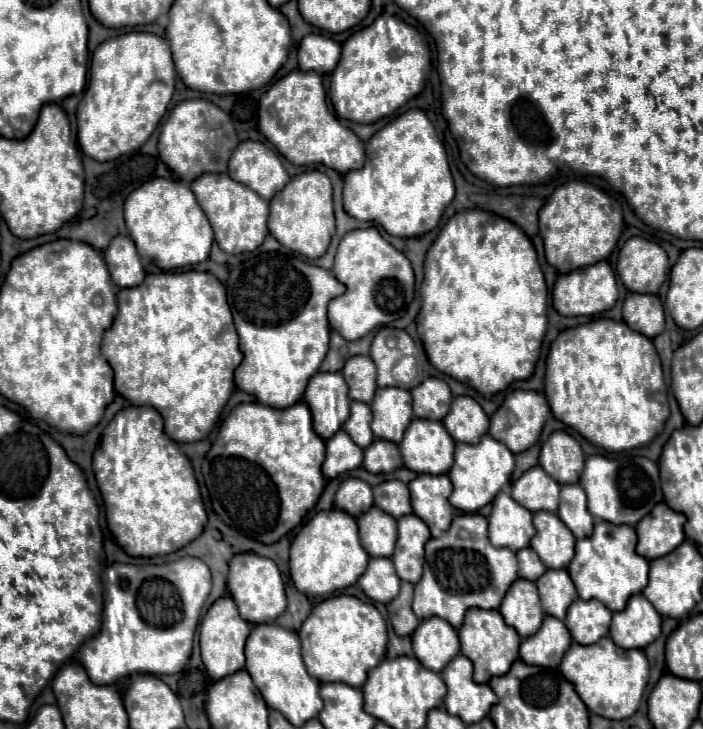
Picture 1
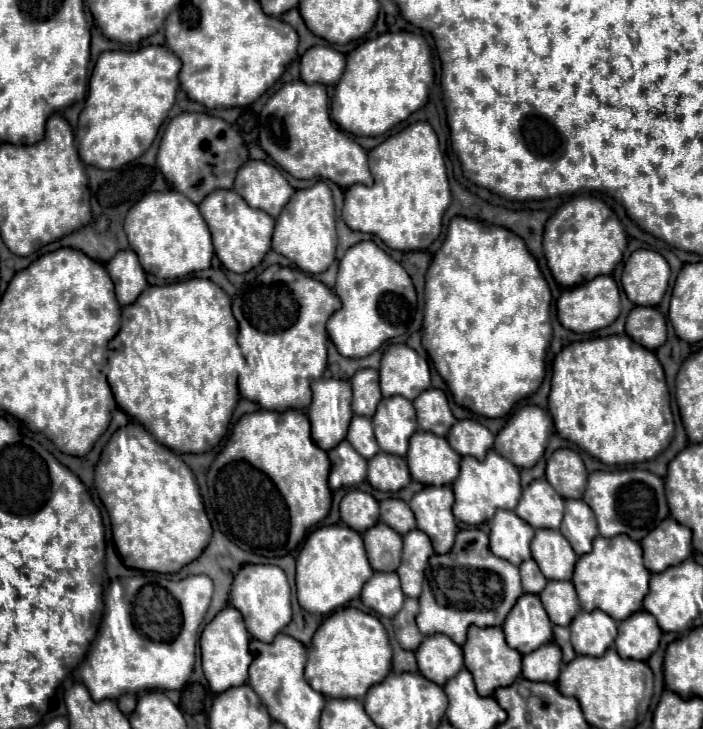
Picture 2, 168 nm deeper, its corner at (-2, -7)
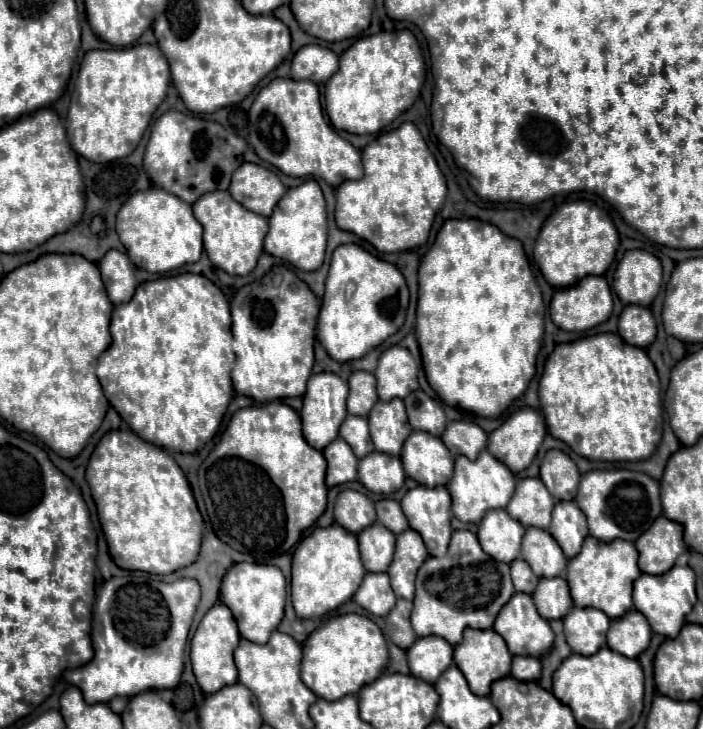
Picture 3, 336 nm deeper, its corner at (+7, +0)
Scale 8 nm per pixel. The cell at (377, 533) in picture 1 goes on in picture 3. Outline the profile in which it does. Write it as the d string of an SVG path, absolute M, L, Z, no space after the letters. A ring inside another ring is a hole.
M375 523L371 529L363 529L363 533L357 535L359 549L361 549L361 561L369 573L383 573L389 569L393 561L395 551L395 535L389 529L383 529L383 525Z

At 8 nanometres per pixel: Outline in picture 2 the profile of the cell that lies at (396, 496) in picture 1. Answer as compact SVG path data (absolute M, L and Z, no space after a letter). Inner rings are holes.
M386 498L380 502L380 520L384 520L384 524L388 524L390 528L396 528L396 532L400 534L416 528L412 510L400 498Z

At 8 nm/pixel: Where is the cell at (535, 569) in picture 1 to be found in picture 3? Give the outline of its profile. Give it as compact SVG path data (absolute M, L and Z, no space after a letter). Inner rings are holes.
M515 559L511 563L511 579L517 593L533 593L539 579L533 575L531 567L523 559Z

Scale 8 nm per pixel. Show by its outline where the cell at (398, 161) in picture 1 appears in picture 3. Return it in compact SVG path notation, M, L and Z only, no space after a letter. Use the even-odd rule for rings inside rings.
M403 123L399 129L381 133L375 141L371 141L363 149L363 167L365 167L365 175L361 179L345 181L335 189L337 227L343 231L351 231L357 237L369 241L381 253L399 253L425 245L429 239L433 219L443 207L447 185L419 129L413 123Z

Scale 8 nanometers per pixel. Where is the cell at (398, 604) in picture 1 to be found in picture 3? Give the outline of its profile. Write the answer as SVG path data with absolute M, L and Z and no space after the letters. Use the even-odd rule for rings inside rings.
M397 599L395 609L391 609L391 613L385 617L387 627L385 627L385 635L401 649L407 649L413 645L413 641L417 639L415 631L411 629L409 623L409 615L411 615L413 603L407 599Z

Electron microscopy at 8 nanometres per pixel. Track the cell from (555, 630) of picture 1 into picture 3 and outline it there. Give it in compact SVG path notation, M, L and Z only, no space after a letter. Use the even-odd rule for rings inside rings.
M513 657L511 675L517 681L539 681L541 661L531 661L531 657Z

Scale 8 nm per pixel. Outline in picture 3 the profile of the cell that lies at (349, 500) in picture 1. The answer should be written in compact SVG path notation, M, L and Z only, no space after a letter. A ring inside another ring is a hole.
M345 489L335 501L335 521L351 533L359 533L375 523L373 501L357 491Z

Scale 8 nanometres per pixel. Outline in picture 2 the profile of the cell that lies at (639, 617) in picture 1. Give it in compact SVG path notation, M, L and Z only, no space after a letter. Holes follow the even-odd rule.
M638 610L630 618L620 622L620 636L616 636L616 650L624 658L648 660L650 654L658 648L660 636L662 630L656 618L646 610Z

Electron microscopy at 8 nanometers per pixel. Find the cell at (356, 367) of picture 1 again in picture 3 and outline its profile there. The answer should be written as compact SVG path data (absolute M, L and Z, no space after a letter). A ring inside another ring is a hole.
M355 371L349 377L349 397L347 397L347 411L351 415L367 417L371 407L377 401L375 391L375 375L369 371Z

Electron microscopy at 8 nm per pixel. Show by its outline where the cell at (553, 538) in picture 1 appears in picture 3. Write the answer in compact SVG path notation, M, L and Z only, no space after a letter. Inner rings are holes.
M527 529L521 557L535 569L537 577L557 577L567 567L567 557L563 557L555 539L543 529Z

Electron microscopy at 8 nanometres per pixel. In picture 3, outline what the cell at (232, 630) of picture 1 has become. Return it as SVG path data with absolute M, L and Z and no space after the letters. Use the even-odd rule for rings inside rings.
M223 603L213 605L201 619L201 623L191 639L191 651L189 651L193 673L195 673L199 687L203 689L203 693L207 693L207 695L217 693L223 685L233 685L237 681L233 651L235 651L239 639L241 637L239 637L235 619L231 615L231 609L227 609L227 605L223 605Z

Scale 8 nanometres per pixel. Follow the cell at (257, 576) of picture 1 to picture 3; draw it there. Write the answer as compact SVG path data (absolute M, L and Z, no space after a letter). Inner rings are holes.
M235 563L223 577L221 603L225 603L239 625L243 639L251 643L267 643L269 635L277 629L285 615L287 583L279 567L257 565L257 563Z

